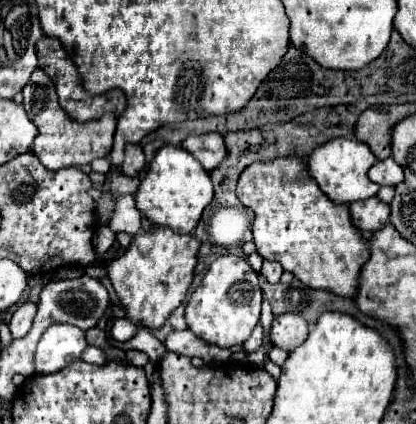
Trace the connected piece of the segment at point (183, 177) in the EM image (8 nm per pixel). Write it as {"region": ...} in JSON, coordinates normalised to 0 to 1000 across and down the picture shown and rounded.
{"region":[[[399,340],[370,363],[351,415],[332,439],[327,486],[365,528],[413,538],[418,547],[462,552],[486,509],[486,495],[510,476],[510,458],[510,425],[486,387],[442,349]]]}

